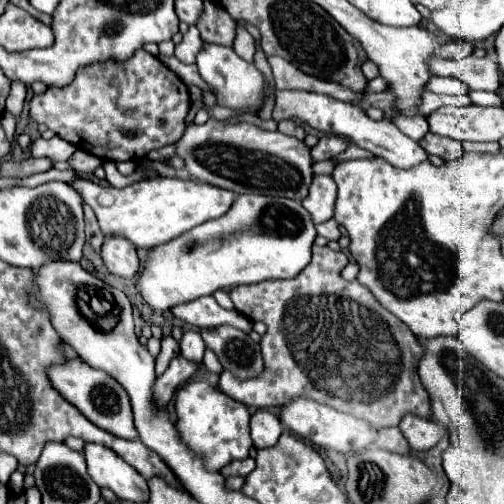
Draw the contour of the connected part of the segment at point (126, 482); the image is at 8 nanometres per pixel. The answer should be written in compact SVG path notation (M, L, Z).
M85 444L83 454L89 476L95 480L95 484L99 484L99 488L113 490L121 500L149 500L147 480L141 478L125 460L115 456L115 452L103 448L103 444Z

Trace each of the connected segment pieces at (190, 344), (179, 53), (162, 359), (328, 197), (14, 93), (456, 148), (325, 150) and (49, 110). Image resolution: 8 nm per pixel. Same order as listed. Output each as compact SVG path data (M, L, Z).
M187 330L181 338L181 356L195 362L195 364L201 364L203 360L203 352L205 352L205 342L199 334L195 334L193 330Z
M189 26L187 34L183 34L183 42L175 46L175 56L183 62L183 64L195 64L195 56L199 54L199 50L203 50L203 40L199 36L199 30L195 26Z
M165 336L165 338L161 340L161 352L159 352L157 360L155 360L155 374L161 376L161 374L165 372L165 368L169 366L169 362L171 362L177 354L179 354L179 344L177 344L171 336Z
M315 176L313 184L309 188L307 198L303 200L303 206L311 212L313 222L325 222L329 218L333 218L333 204L335 204L335 182L331 176Z
M13 82L11 84L11 92L7 96L7 110L11 114L15 114L19 118L21 110L23 110L23 100L25 100L25 92L27 92L27 86L23 82Z
M431 134L431 154L441 156L443 160L457 160L463 154L463 148L455 140L447 140L447 138Z
M323 136L317 146L311 148L311 156L315 162L321 162L321 160L329 160L329 158L335 158L337 154L345 152L349 146L349 142L341 136Z
M137 50L133 58L123 64L105 62L93 64L85 70L79 70L73 84L65 88L47 88L43 94L35 96L29 104L29 116L37 124L45 124L57 136L75 146L99 156L101 160L141 160L149 152L159 150L167 144L175 144L185 132L185 116L189 112L191 94L183 80L169 70L159 58L145 50Z

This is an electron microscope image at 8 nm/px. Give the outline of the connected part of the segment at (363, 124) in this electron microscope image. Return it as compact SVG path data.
M277 90L275 92L275 106L273 106L273 120L285 120L285 118L299 118L305 124L309 124L315 130L321 132L335 132L341 136L347 136L355 146L369 150L371 154L385 158L393 166L399 168L411 168L423 160L427 160L427 152L413 142L409 136L405 136L393 122L389 120L371 120L363 108L335 100L331 96L323 96L317 92L307 92L307 90Z

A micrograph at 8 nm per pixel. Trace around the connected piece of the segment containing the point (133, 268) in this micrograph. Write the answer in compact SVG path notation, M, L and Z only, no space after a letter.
M121 236L103 242L103 262L111 274L121 278L135 278L141 268L135 246Z

